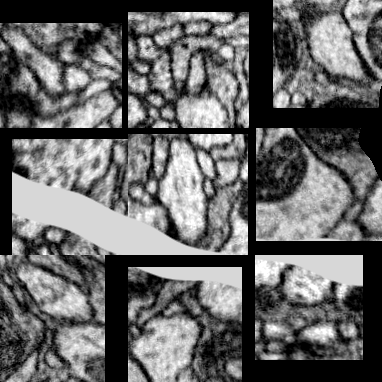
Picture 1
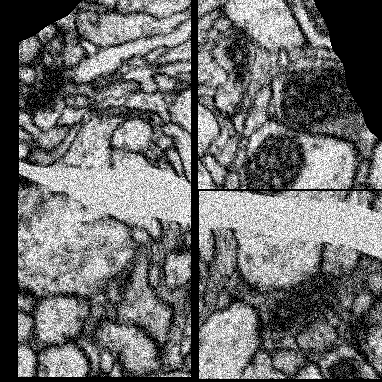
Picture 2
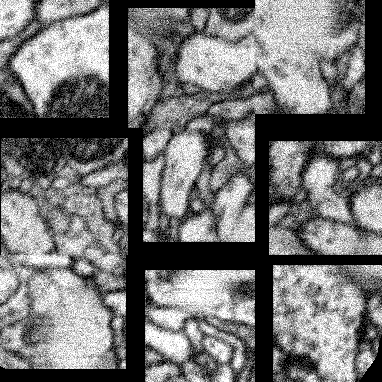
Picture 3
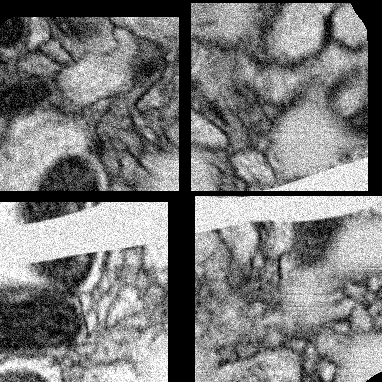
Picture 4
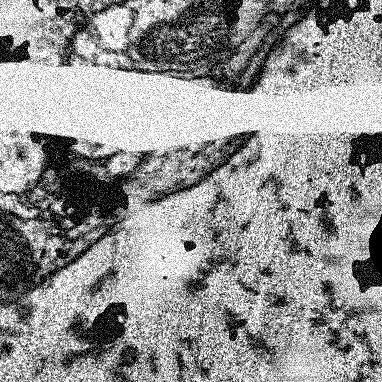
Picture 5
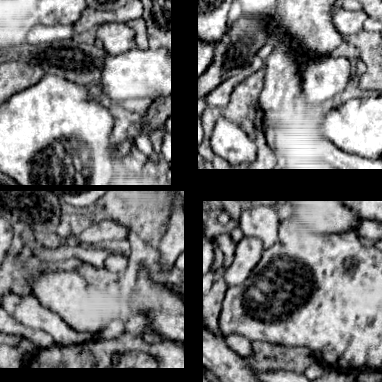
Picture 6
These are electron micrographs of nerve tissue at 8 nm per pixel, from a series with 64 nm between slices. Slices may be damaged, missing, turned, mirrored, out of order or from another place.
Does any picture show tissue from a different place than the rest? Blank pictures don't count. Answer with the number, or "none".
5

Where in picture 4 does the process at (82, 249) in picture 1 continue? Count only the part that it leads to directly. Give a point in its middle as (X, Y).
(215, 75)

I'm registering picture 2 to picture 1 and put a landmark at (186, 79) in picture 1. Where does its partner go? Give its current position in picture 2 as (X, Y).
(163, 91)

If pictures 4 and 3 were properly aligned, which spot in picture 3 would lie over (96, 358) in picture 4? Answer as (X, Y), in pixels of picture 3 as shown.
(38, 206)

